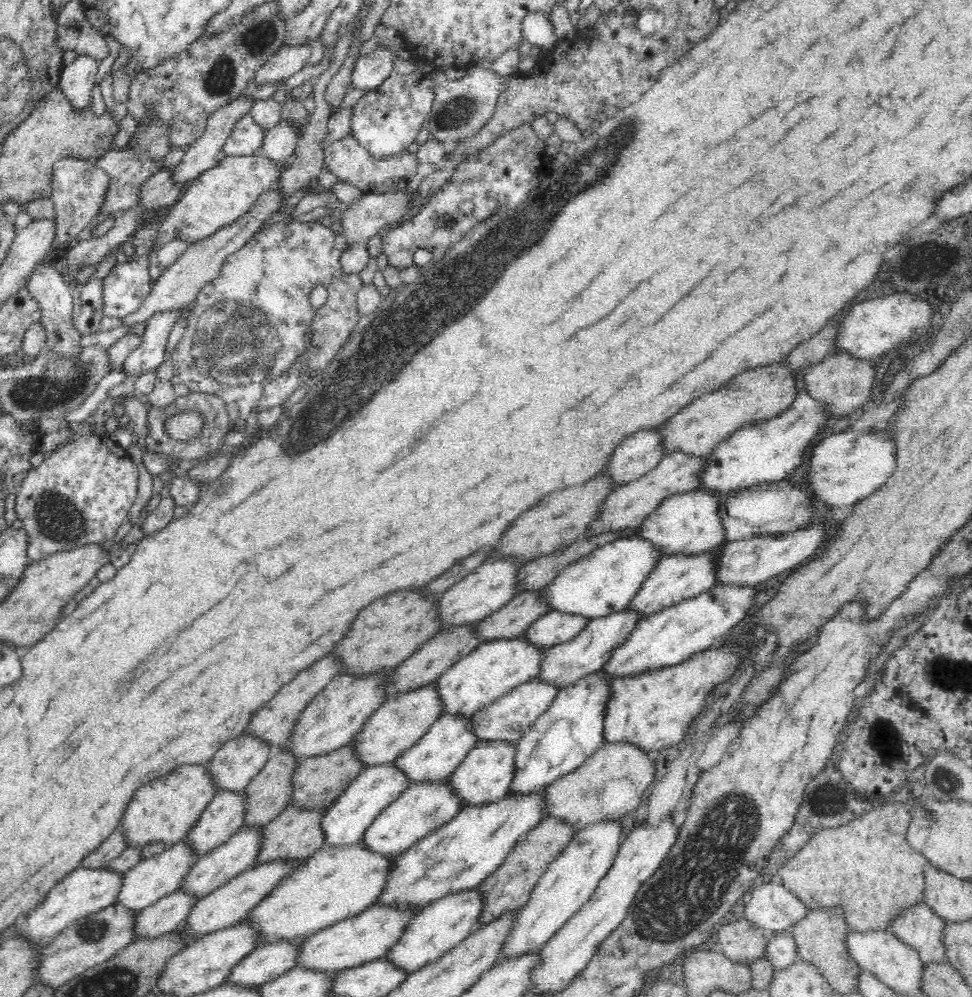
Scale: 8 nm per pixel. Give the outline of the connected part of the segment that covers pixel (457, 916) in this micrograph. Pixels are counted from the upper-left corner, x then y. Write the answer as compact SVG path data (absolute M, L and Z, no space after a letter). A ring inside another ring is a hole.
M472 889L454 895L446 895L411 916L408 924L401 930L400 936L389 946L382 959L391 962L404 975L419 972L428 964L441 959L446 952L458 946L476 929L476 921L483 902L479 890Z

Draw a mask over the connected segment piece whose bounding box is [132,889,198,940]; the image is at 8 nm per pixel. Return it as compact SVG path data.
M178 889L143 908L133 918L132 932L135 940L158 938L174 932L183 923L189 908L196 900L198 898L183 894Z

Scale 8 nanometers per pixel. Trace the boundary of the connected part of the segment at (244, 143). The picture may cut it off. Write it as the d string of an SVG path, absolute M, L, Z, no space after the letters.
M249 113L236 121L235 127L230 131L229 137L222 146L222 155L245 156L260 153L263 144L263 130L254 122Z

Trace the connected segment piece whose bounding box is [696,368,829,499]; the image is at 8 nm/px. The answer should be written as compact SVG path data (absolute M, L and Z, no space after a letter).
M800 368L794 372L797 393L790 408L786 408L770 420L758 420L758 422L746 424L746 426L740 428L740 431L736 431L727 439L720 441L714 450L704 457L703 467L699 472L699 488L696 490L708 491L714 497L722 499L734 493L748 491L748 488L756 484L784 479L804 462L805 447L807 448L811 441L820 434L820 430L826 426L829 420L827 414L825 414L824 406L826 404L809 397L803 381L805 369Z

